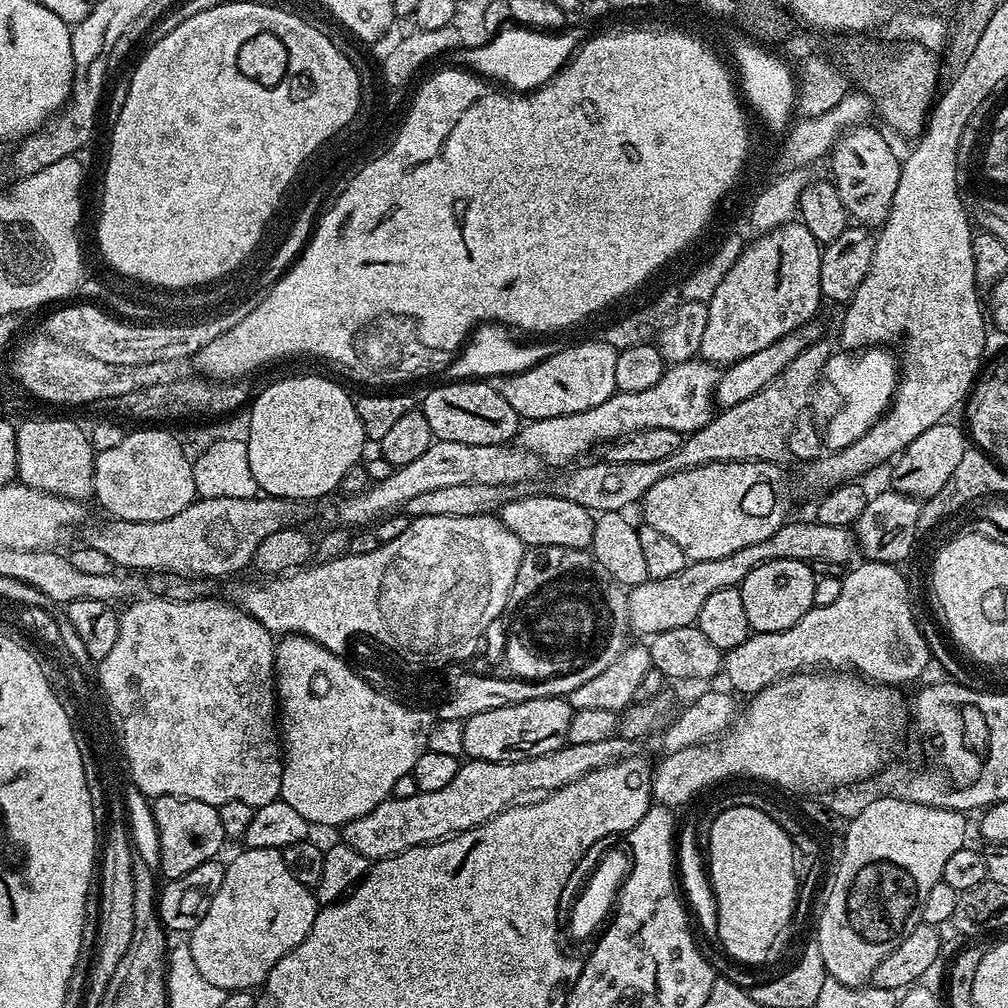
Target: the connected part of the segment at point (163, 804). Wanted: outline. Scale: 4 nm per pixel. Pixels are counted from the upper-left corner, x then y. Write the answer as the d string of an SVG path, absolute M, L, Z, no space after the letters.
M157 796L151 804L156 844L160 847L158 872L165 881L182 878L182 874L190 874L194 866L202 866L202 862L215 860L221 855L220 847L226 844L226 837L217 805L188 800L185 796Z

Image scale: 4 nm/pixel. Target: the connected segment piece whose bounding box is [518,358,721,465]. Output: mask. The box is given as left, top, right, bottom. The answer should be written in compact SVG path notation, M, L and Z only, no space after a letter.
M699 358L674 364L665 367L662 378L647 390L617 392L602 402L602 406L594 406L578 414L527 421L518 433L518 440L526 451L540 457L545 465L567 465L572 462L567 460L590 451L595 444L623 440L638 430L661 428L691 434L712 421L716 384L720 381L720 375L717 365Z

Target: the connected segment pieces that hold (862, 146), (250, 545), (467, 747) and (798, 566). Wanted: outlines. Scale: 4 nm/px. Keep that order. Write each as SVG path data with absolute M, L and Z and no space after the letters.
M859 126L848 129L830 151L830 179L842 198L842 206L857 225L879 229L886 222L900 181L901 157L892 153L888 140L876 128Z
M257 494L254 498L197 498L182 514L156 522L124 521L109 519L109 524L87 529L86 543L94 550L102 550L116 563L117 569L131 570L136 574L170 572L178 576L232 576L251 565L258 542L263 542L274 530L282 530L308 512L309 505L303 500L283 500L280 496Z
M547 696L474 714L464 721L464 756L468 760L486 762L522 762L526 758L538 758L538 754L550 754L550 750L558 750L568 743L573 711L565 697Z
M771 560L746 574L738 586L742 607L746 610L748 627L752 632L777 632L792 628L814 607L814 586L818 577L811 564L800 560Z

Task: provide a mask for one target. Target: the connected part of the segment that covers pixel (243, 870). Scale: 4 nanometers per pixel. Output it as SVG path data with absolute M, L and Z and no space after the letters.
M245 847L243 851L232 861L227 861L222 886L218 894L214 894L214 902L210 902L206 918L198 922L187 941L202 978L206 978L206 982L218 986L226 994L259 989L270 970L278 966L278 958L290 954L290 950L294 950L294 946L298 946L304 941L306 934L310 934L310 926L314 926L318 911L315 891L298 882L294 874L290 874L281 849Z

